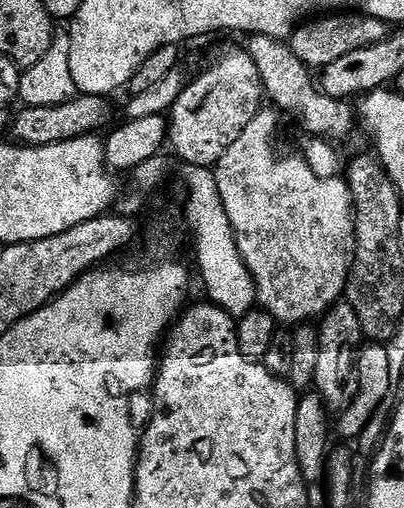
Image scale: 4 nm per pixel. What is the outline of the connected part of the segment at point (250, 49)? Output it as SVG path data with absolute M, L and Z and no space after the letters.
M248 35L246 40L245 51L253 58L257 66L257 74L261 74L263 91L269 97L270 103L284 113L292 112L303 123L304 130L309 134L308 137L339 142L339 139L357 124L356 113L350 108L352 105L324 94L317 87L312 73L304 67L300 58L294 56L287 42L274 40L268 36L253 35Z

